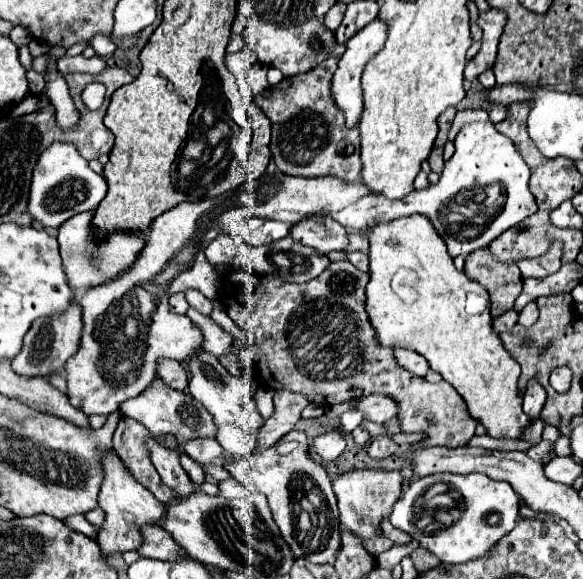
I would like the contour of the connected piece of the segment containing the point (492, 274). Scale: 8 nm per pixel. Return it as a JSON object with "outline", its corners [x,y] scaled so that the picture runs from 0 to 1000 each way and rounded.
{"outline":[[[834,425],[799,446],[796,470],[840,504],[840,535],[847,549],[882,532],[882,522],[895,504],[895,477],[885,456],[858,456]]]}

